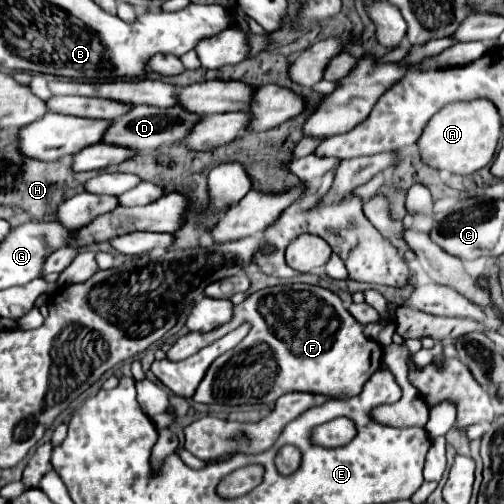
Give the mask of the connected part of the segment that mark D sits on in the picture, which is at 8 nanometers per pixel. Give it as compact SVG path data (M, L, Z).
M134 106L132 110L128 110L128 114L122 114L108 126L102 142L124 146L130 150L156 150L158 146L164 146L164 144L178 144L192 130L192 126L198 120L200 120L200 116L190 114L188 110L184 110L180 106L172 106L172 108Z

